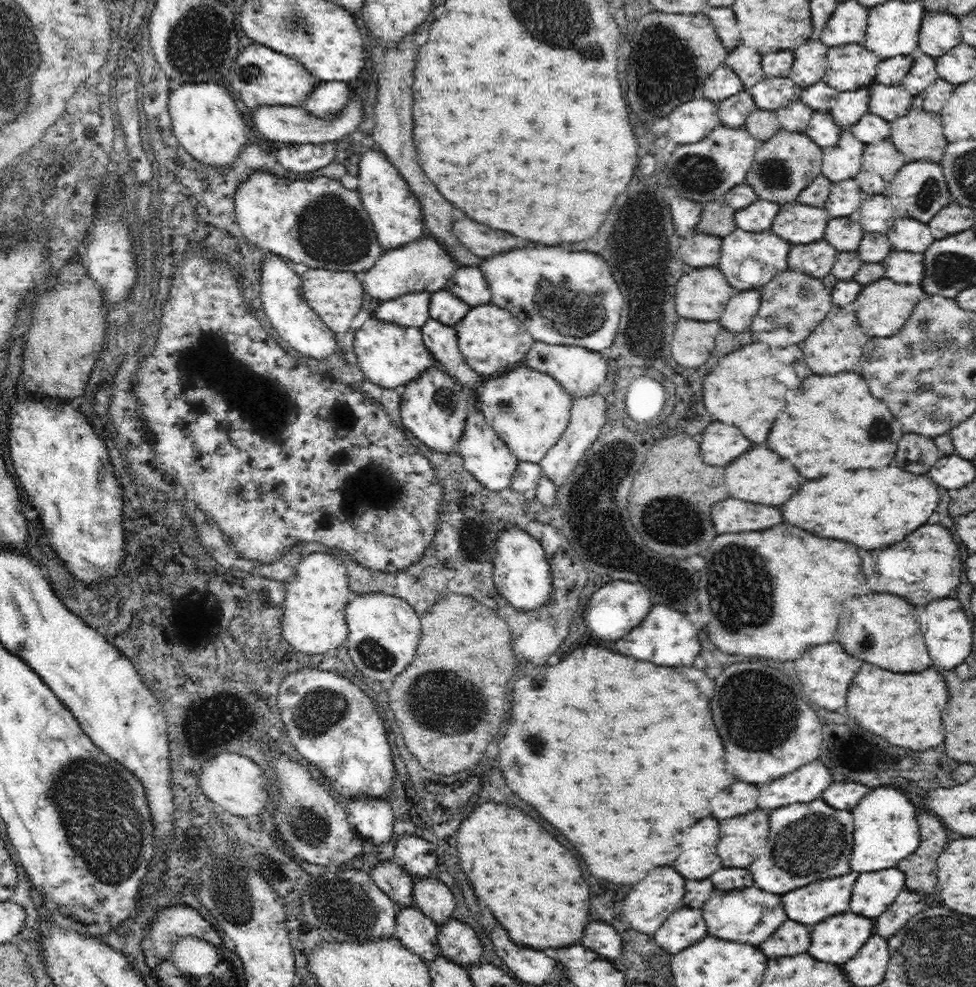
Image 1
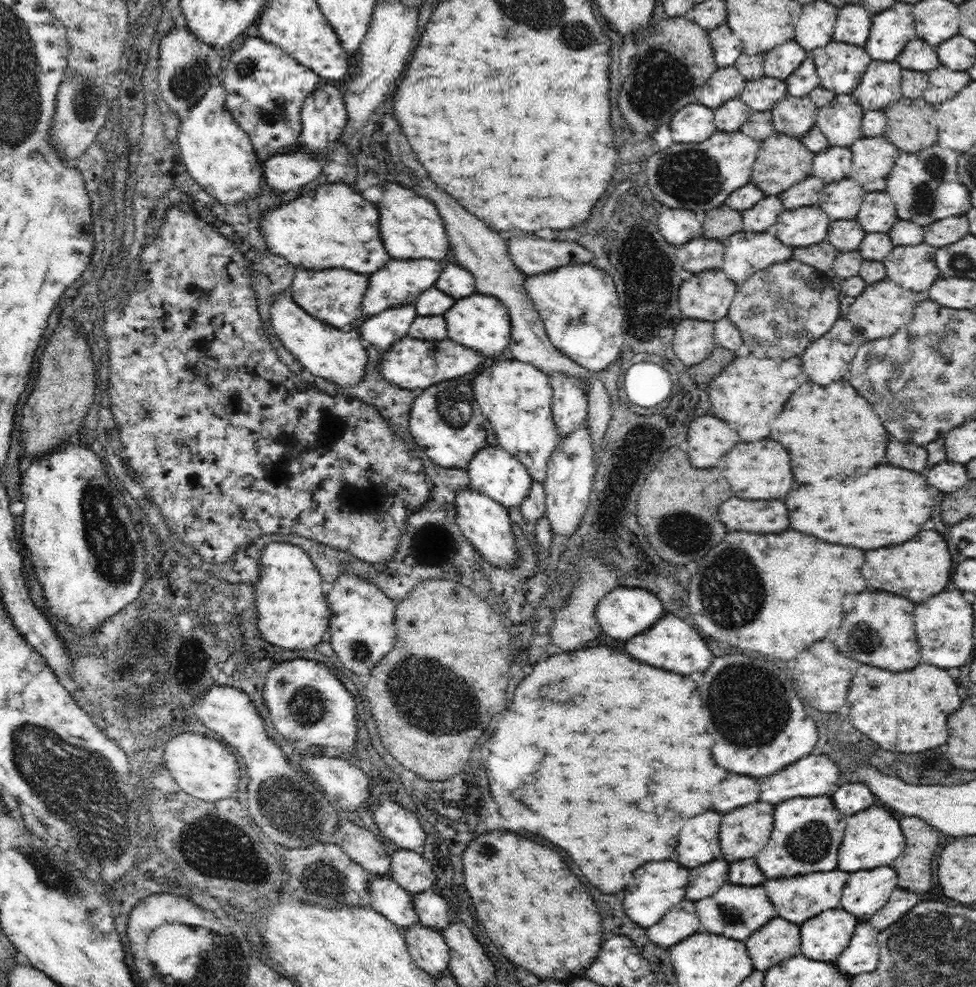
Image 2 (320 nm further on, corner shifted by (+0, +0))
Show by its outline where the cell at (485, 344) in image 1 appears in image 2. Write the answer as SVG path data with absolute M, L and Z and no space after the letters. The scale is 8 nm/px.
M477 290L466 298L456 300L456 304L448 309L446 316L448 338L460 342L462 346L474 348L484 356L500 354L509 343L511 322L507 306L492 295L479 293Z

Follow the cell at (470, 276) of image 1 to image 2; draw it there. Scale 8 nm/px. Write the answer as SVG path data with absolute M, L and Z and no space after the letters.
M456 262L444 266L436 281L436 286L455 300L466 298L476 291L473 274L467 268L456 266Z

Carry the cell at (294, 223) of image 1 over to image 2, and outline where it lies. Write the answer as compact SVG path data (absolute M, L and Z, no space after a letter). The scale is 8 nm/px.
M324 184L290 204L280 204L276 210L268 210L262 218L260 233L270 252L283 256L295 266L306 266L306 269L346 268L374 274L390 260L382 246L376 204L364 200L346 184Z

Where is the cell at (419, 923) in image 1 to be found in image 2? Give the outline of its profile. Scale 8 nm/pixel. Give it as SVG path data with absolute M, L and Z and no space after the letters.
M389 875L371 877L367 894L371 907L394 923L402 932L411 924L419 922L419 916L413 907L413 895Z

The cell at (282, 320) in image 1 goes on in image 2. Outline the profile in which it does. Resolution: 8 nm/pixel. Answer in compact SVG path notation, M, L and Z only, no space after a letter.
M283 292L276 297L277 300L270 306L272 328L282 344L296 356L296 360L300 360L300 364L306 370L310 370L314 376L332 380L340 386L354 386L364 380L368 355L356 326L345 330L332 327L310 316L292 297L286 296Z

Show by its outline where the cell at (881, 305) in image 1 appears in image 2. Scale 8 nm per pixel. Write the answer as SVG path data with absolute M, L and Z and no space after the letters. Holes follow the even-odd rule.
M886 278L870 286L867 285L862 294L856 298L856 302L850 305L850 312L846 318L868 340L888 338L911 320L912 308L915 308L916 302L918 302L916 296L918 294L912 294L910 289L905 289ZM912 298L914 298L914 302L912 302Z

